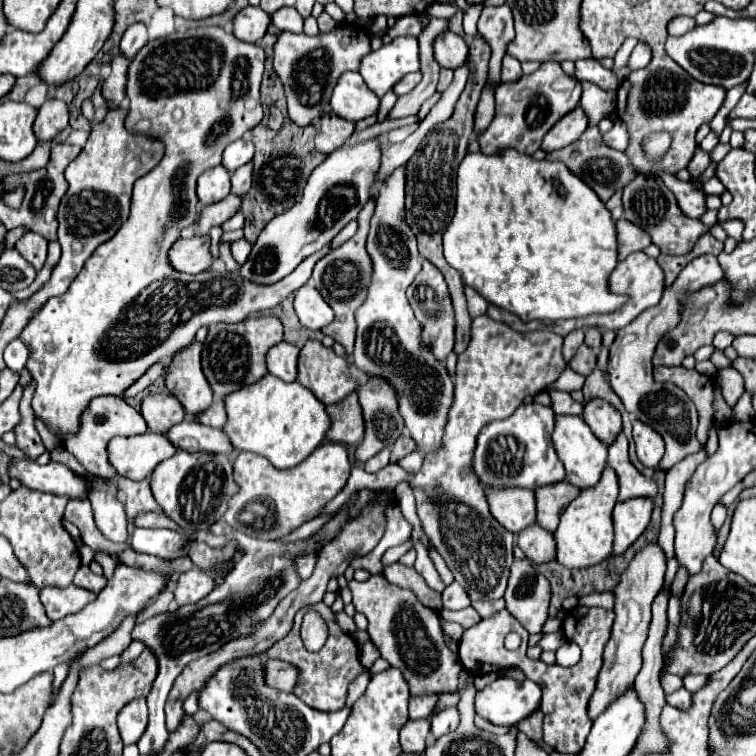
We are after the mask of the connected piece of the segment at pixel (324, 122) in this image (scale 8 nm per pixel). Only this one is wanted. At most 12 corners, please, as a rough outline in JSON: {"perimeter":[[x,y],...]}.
{"perimeter":[[322,115],[314,137],[316,151],[328,155],[342,147],[354,121]]}

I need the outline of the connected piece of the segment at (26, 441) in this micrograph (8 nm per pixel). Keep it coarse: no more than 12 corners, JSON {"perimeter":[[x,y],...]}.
{"perimeter":[[34,381],[20,401],[22,423],[14,429],[16,447],[36,459],[46,451],[30,407]]}

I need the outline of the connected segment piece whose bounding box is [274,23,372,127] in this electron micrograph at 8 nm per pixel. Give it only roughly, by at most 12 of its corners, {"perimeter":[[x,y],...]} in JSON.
{"perimeter":[[340,23],[316,37],[284,31],[274,71],[290,119],[322,115],[336,79],[358,71],[368,31]]}

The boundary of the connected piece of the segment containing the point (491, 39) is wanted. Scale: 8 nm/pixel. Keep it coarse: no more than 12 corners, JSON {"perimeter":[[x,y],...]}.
{"perimeter":[[508,5],[484,7],[478,33],[492,49],[490,79],[500,83],[502,57],[514,39]]}

